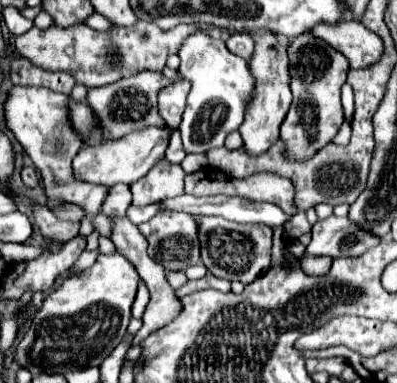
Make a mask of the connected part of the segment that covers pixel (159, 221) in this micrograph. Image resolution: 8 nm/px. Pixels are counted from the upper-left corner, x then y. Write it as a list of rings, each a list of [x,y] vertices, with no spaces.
[[[162,211],[156,214],[150,221],[142,223],[140,233],[148,239],[148,255],[162,263],[166,271],[184,271],[188,265],[200,263],[200,241],[198,241],[198,221],[194,215],[175,211]]]

